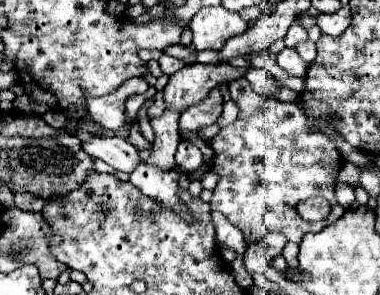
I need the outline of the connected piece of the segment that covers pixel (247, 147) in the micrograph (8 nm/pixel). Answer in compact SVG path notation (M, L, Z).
M246 78L230 82L230 96L240 108L240 112L238 120L222 128L218 136L212 140L212 150L216 152L212 160L212 170L218 174L218 184L214 188L210 208L222 212L234 226L238 226L246 242L258 242L268 232L280 232L288 240L300 242L304 232L320 232L322 228L326 228L326 224L310 224L298 216L298 202L310 196L324 196L326 200L330 200L334 206L328 222L336 222L346 212L342 206L336 206L334 202L334 184L338 170L342 168L342 154L336 148L336 144L326 134L308 130L306 118L296 102L280 102L280 116L276 116L276 100L264 100L262 96L258 96L250 88L250 82Z

